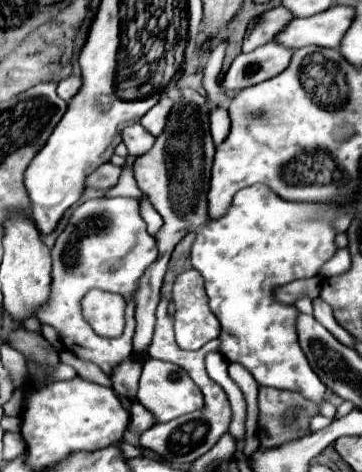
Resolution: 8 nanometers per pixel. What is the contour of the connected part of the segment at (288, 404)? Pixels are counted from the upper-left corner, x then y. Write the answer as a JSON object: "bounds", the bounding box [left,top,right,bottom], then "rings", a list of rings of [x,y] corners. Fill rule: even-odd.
{"bounds":[259,388,319,448],"rings":[[[259,388],[259,440],[261,448],[279,448],[285,442],[311,434],[310,421],[319,414],[319,406],[299,392]],[[297,408],[299,416],[291,424],[284,424],[283,412]]]}

